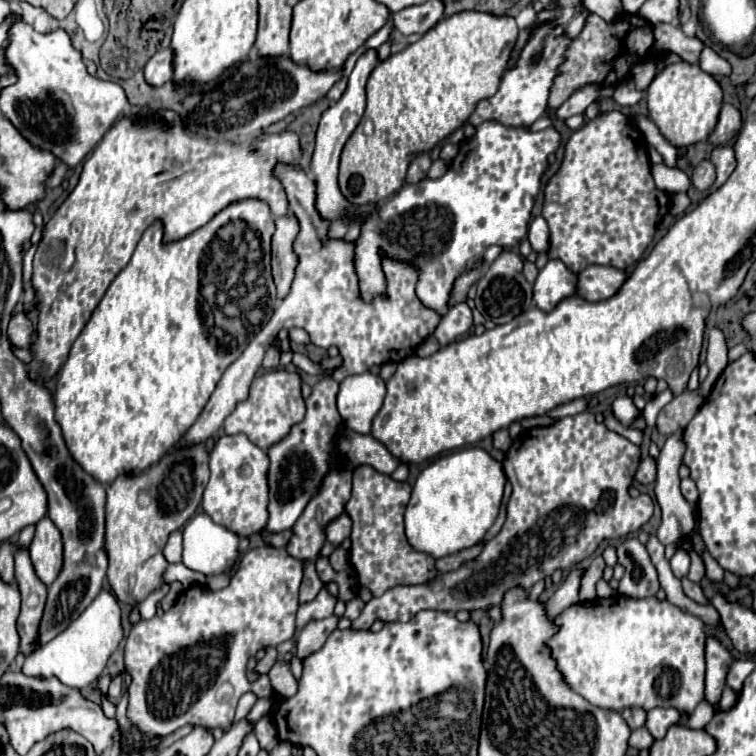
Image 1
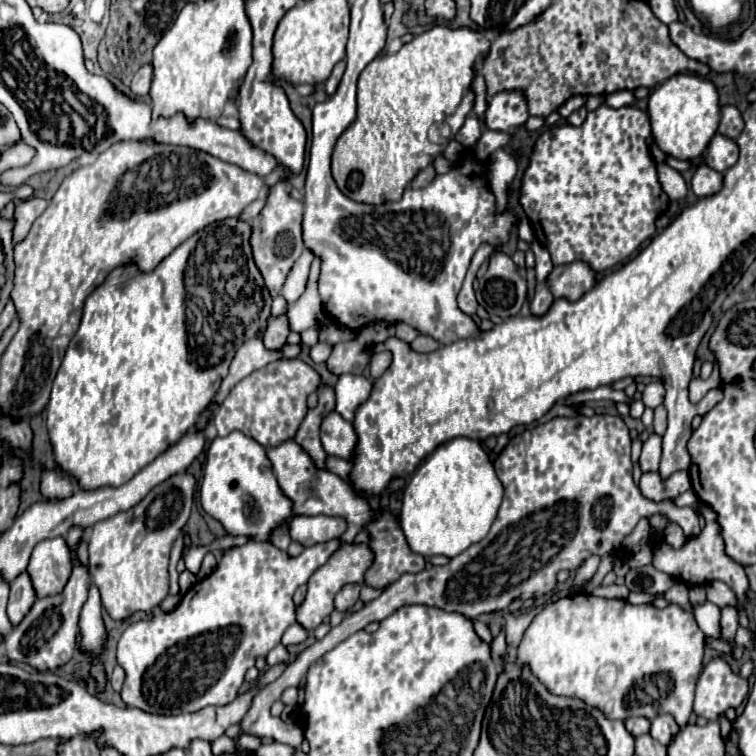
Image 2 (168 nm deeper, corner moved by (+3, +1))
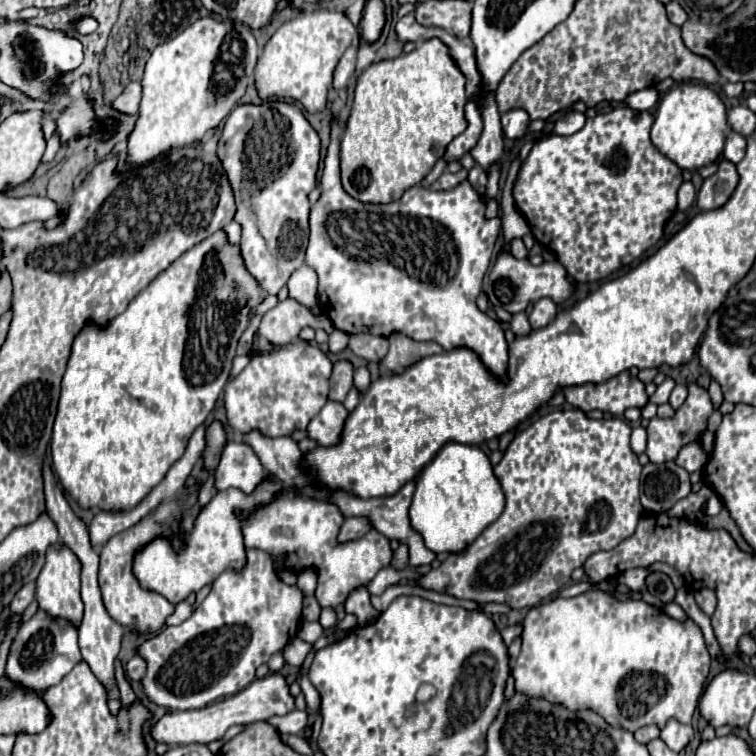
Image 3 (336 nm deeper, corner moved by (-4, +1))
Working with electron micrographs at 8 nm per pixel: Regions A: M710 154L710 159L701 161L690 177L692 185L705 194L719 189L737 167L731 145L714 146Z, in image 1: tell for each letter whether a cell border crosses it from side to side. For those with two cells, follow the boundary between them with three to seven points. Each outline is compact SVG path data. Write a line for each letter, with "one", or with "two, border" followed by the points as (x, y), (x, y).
A: two, border (709, 159), (714, 167), (715, 178), (707, 190), (708, 192)

